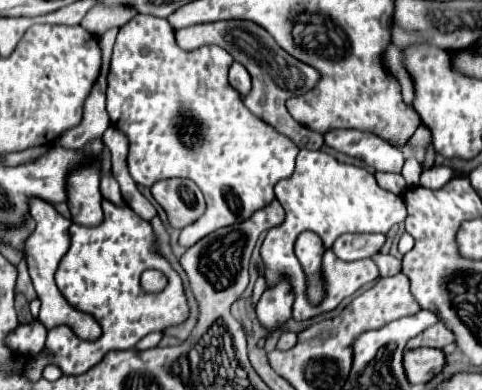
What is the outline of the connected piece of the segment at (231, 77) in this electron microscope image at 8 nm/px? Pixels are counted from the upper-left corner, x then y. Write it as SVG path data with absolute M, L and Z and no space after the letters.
M234 62L230 66L230 72L228 72L228 82L234 90L238 90L242 96L246 96L250 92L250 74L246 72L246 68L242 68L242 64Z

